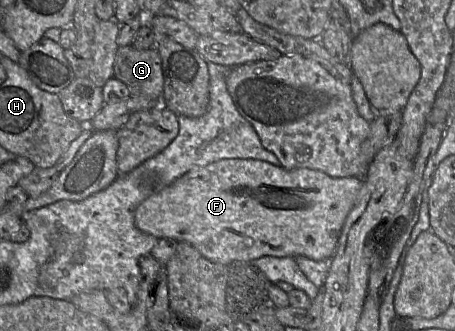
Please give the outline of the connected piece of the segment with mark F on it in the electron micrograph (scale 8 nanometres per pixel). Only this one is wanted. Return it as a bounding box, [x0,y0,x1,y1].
[134,159,363,265]

